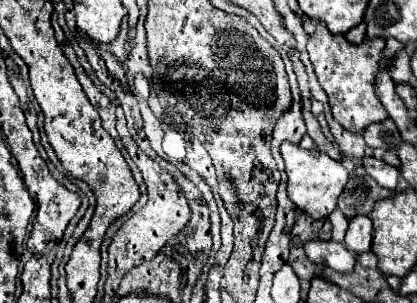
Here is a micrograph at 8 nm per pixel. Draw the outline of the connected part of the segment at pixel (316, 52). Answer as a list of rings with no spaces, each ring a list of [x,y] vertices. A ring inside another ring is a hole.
[[[315,23],[315,33],[309,35],[307,51],[315,67],[317,79],[329,97],[333,117],[351,133],[361,133],[365,125],[377,123],[388,117],[385,107],[375,95],[375,75],[379,71],[379,61],[383,57],[385,39],[363,41],[361,45],[349,43],[345,35],[333,35],[327,31],[325,23]]]

